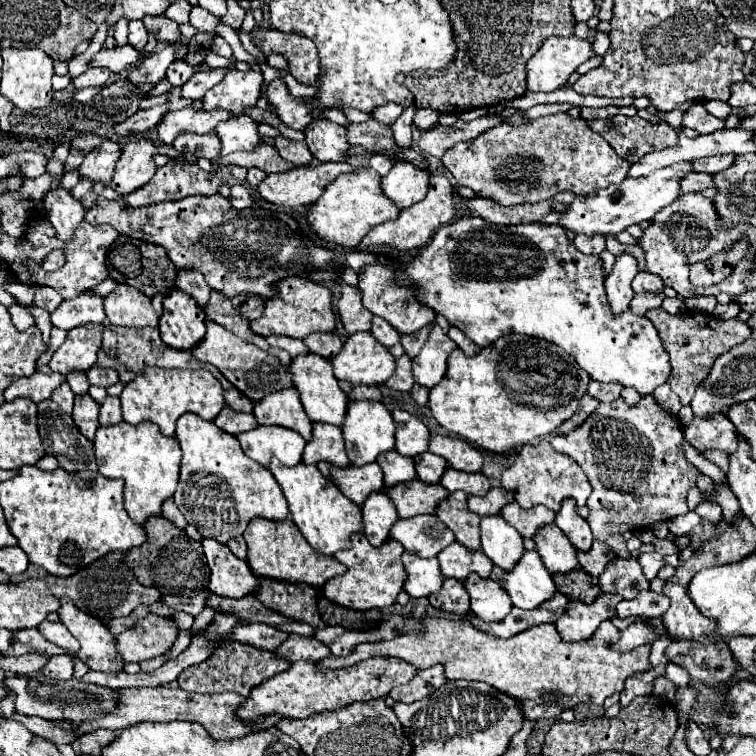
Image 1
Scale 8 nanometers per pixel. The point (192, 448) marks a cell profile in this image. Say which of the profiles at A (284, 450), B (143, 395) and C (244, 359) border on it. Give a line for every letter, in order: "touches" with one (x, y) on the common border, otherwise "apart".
A: touches (247, 455)
B: touches (193, 413)
C: apart

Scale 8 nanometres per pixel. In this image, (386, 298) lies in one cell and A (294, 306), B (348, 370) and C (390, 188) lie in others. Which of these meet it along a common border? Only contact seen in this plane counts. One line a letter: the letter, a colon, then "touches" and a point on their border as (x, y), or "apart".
A: apart
B: apart
C: apart

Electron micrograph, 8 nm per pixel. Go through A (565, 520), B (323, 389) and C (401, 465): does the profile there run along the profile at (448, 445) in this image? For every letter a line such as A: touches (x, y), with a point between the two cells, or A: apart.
A: apart
B: apart
C: apart

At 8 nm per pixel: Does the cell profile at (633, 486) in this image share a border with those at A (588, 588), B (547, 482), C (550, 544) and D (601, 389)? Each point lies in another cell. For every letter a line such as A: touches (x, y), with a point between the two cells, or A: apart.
A: apart
B: touches (577, 463)
C: apart
D: touches (610, 401)

